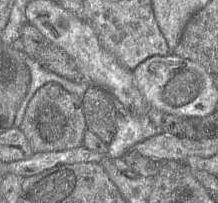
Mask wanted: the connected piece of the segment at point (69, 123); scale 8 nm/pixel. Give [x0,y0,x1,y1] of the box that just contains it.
[20,82,87,153]

